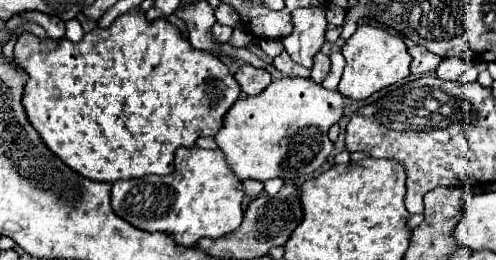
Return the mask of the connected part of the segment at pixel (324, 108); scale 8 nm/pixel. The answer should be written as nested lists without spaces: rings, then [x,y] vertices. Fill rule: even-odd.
[[[281,78],[273,80],[269,88],[257,96],[239,98],[225,114],[223,126],[213,138],[217,148],[225,154],[227,166],[241,182],[283,178],[285,182],[293,180],[299,184],[331,154],[333,142],[327,138],[327,130],[339,122],[341,114],[343,96],[339,92],[323,90],[309,78]]]

